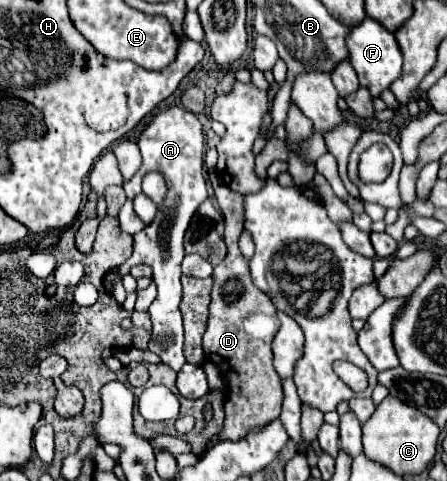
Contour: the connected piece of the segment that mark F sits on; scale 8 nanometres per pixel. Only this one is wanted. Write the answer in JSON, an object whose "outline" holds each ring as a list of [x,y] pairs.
{"outline":[[[367,17],[361,25],[351,29],[351,37],[347,39],[347,47],[349,47],[349,61],[355,67],[357,75],[359,75],[359,83],[361,87],[369,89],[371,97],[379,97],[383,91],[387,91],[391,87],[391,83],[395,79],[401,77],[401,49],[397,45],[397,39],[393,33],[389,33],[383,25],[379,25],[375,19]]]}

